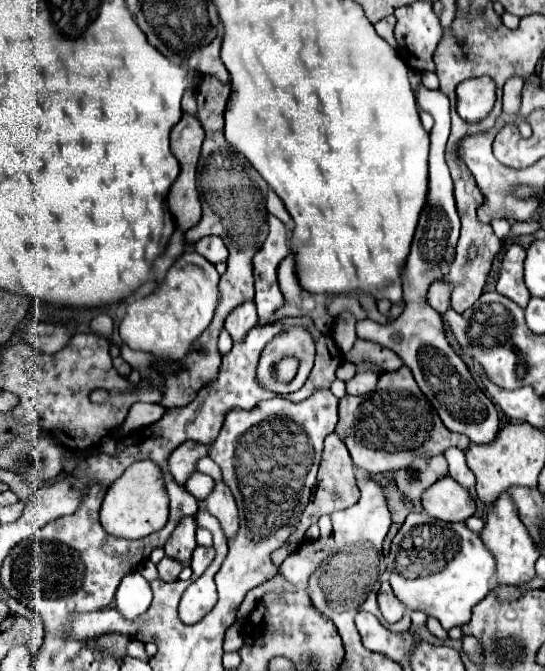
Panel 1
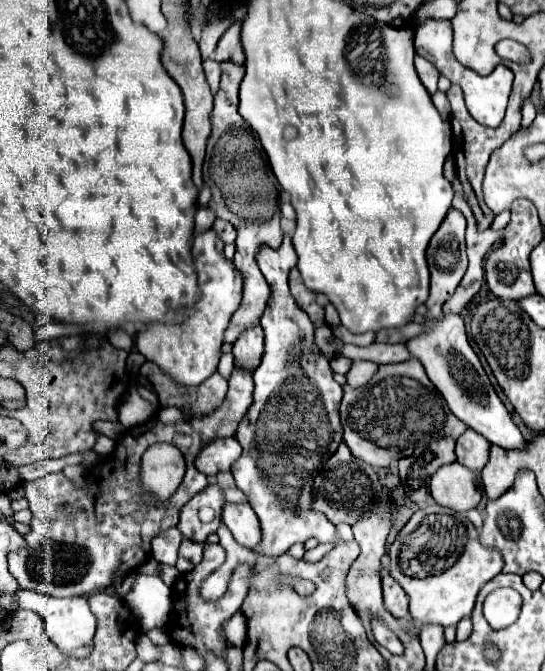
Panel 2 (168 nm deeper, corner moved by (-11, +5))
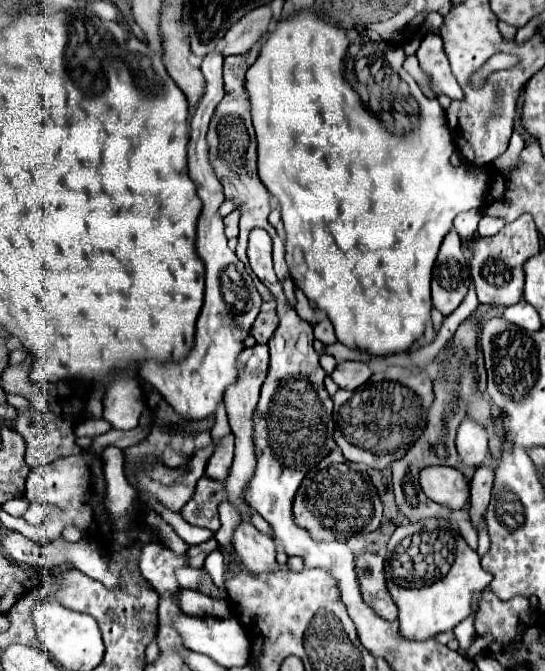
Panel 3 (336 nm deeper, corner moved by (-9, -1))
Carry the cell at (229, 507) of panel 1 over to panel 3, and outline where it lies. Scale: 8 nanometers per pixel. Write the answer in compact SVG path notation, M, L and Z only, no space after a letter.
M249 522L237 526L233 534L233 548L239 554L245 568L253 574L269 574L279 570L279 564L275 560L273 538L261 534Z

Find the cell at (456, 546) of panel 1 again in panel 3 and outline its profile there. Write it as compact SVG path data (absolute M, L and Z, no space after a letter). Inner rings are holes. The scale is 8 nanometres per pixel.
M431 520L431 536L427 538L425 546L427 546L427 554L421 550L421 542L419 542L419 546L415 546L415 554L411 556L411 562L413 562L413 568L411 568L411 570L385 570L387 590L389 590L389 594L393 596L397 608L399 608L399 616L397 616L397 618L399 618L399 632L401 632L403 638L409 638L409 640L429 640L429 638L433 638L433 636L437 636L437 634L441 634L441 632L453 630L461 620L465 620L465 618L471 614L471 596L473 596L473 592L475 592L475 590L485 590L485 588L489 586L489 582L493 580L493 576L481 568L477 552L471 550L471 548L465 544L465 540L463 540L461 534L457 532L457 526L455 526L455 524L451 524L451 522L447 522L447 520ZM399 584L423 584L423 586L419 586L419 588L403 588L403 586L399 586Z

